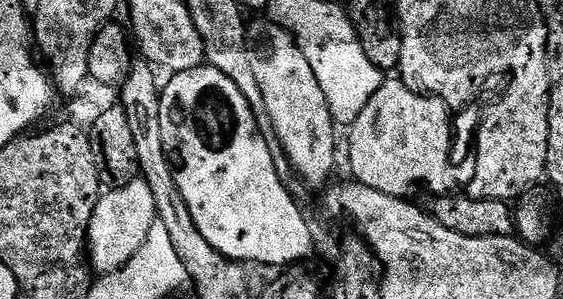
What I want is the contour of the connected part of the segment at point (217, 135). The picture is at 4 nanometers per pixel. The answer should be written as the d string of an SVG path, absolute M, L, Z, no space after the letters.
M203 65L196 69L180 71L169 76L161 88L160 94L160 137L164 137L164 153L168 157L170 166L174 168L176 177L176 189L180 189L180 197L184 197L184 205L188 205L188 213L192 213L192 221L196 221L196 229L204 236L204 241L212 245L212 249L219 251L226 259L233 259L236 263L251 265L250 263L263 263L266 267L280 267L286 269L291 265L301 264L314 251L314 235L310 232L310 227L306 224L306 219L302 216L302 211L298 208L296 200L290 196L287 184L278 176L278 170L274 164L272 153L268 149L268 141L262 136L262 131L258 127L258 119L254 115L254 110L248 105L244 93L236 89L236 84L220 69L209 65Z

